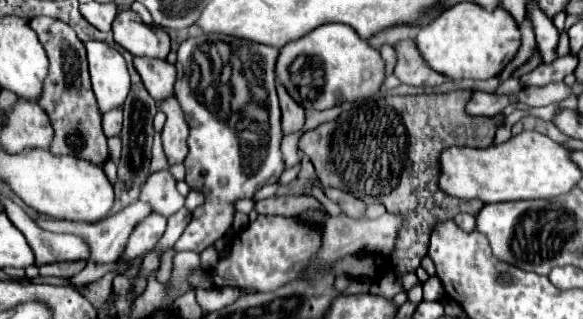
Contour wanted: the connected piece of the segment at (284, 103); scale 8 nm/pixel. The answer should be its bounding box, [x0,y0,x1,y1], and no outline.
[278,88,304,136]

